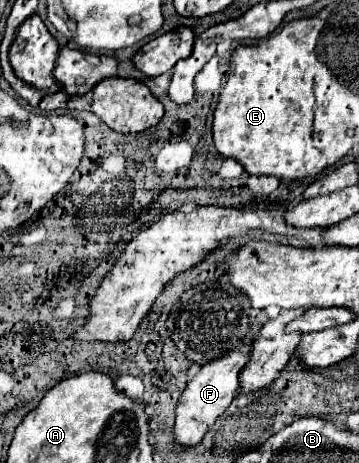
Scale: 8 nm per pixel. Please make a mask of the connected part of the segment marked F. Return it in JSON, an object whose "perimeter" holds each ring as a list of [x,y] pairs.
{"perimeter":[[[235,349],[229,355],[203,365],[201,371],[195,375],[195,379],[187,383],[187,387],[177,403],[177,409],[175,409],[175,429],[173,429],[175,445],[197,447],[203,441],[209,427],[219,419],[219,415],[231,405],[233,397],[237,395],[239,371],[245,367],[247,361],[249,361],[249,355]]]}

